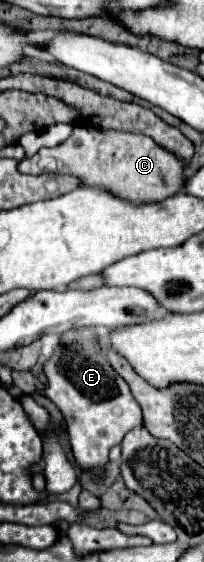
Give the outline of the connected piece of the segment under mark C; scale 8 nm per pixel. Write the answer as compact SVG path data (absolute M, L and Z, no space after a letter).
M75 126L73 134L59 146L41 148L35 156L19 162L21 174L71 174L87 186L103 186L131 202L161 202L175 196L185 186L187 162L161 148L153 138L119 130L101 130L93 126Z

